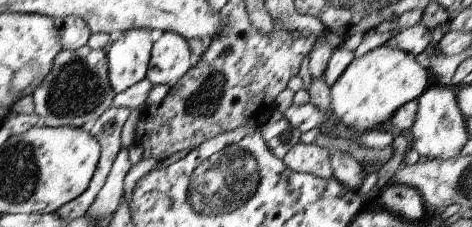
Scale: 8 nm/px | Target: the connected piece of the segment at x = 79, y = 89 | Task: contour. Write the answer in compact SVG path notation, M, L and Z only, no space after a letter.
M88 45L74 50L64 49L54 59L52 70L31 94L35 113L48 127L89 127L113 106L115 92L108 78L107 52Z

